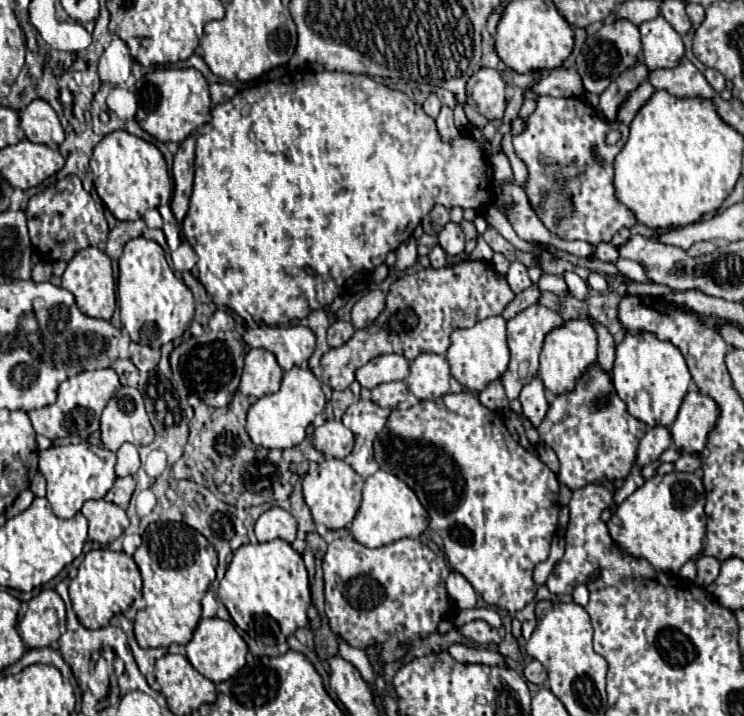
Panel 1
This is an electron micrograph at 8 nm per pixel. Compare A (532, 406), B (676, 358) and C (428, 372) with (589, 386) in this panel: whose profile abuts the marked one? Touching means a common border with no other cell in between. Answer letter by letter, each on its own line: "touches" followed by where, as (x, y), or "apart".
A: touches (546, 412)
B: touches (624, 402)
C: apart

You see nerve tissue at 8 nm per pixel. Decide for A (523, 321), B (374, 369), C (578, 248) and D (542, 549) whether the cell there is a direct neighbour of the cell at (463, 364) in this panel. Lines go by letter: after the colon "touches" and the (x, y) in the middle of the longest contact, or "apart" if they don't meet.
A: touches (508, 348)
B: apart
C: apart
D: touches (470, 391)

